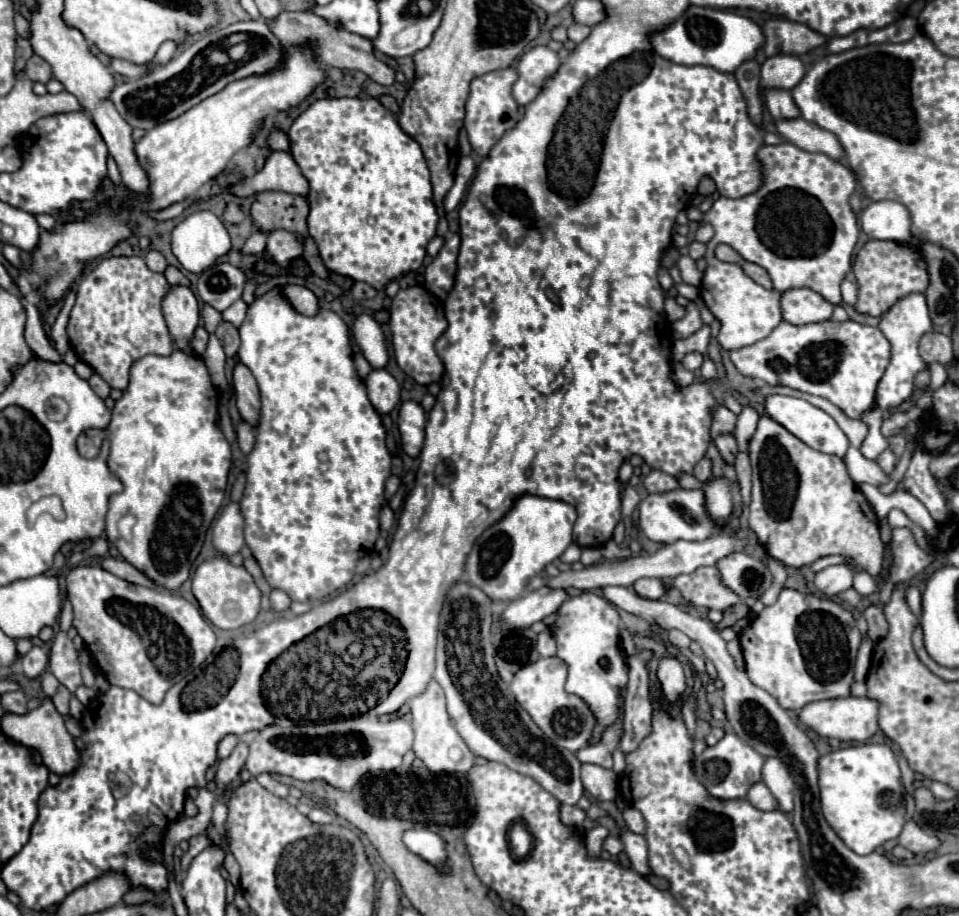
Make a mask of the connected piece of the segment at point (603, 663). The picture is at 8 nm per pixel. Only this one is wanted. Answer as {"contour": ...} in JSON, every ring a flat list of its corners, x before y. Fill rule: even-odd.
{"contour":[[584,592,580,596,568,598,552,626,552,634,558,642,558,658,568,664,566,690,582,696,596,716,596,740,602,736,604,728,610,726,618,716,618,696,626,688,628,668,626,658,620,652,620,616,618,610,602,596]]}

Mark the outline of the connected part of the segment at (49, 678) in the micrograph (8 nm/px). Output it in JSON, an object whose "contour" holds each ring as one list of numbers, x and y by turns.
{"contour":[[46,670,46,672,42,674,42,688,44,688,44,692,46,692,50,698,54,696,54,692,56,692,56,688,58,688,56,676,54,676,50,670]]}

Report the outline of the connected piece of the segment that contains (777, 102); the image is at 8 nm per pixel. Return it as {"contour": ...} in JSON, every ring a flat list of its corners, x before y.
{"contour":[[764,90,764,100,774,120,790,120,800,116,800,110,788,90]]}

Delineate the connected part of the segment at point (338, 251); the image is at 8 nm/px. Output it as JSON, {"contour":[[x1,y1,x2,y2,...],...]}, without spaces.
{"contour":[[324,98,308,106,288,132,292,156,310,182,308,230,320,248,328,270,366,282,382,290,400,274,418,270,426,256,426,244,436,236,438,212,432,200,430,170,420,144,408,136,396,116,376,98]]}

